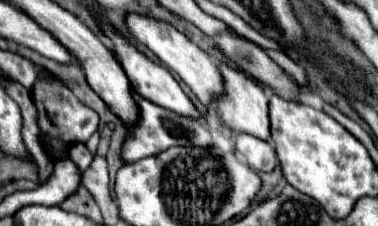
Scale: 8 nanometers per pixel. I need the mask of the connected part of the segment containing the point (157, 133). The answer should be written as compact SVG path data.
M132 93L138 107L140 107L140 119L136 123L136 127L132 129L132 133L126 135L126 141L124 141L124 149L122 149L122 157L126 163L134 163L142 157L150 157L150 155L156 155L172 145L202 145L202 147L208 147L212 145L212 137L206 129L206 125L202 125L200 121L194 121L194 119L186 119L182 115L174 115L172 111L166 111L162 107L154 107L150 101L142 99L140 95Z

